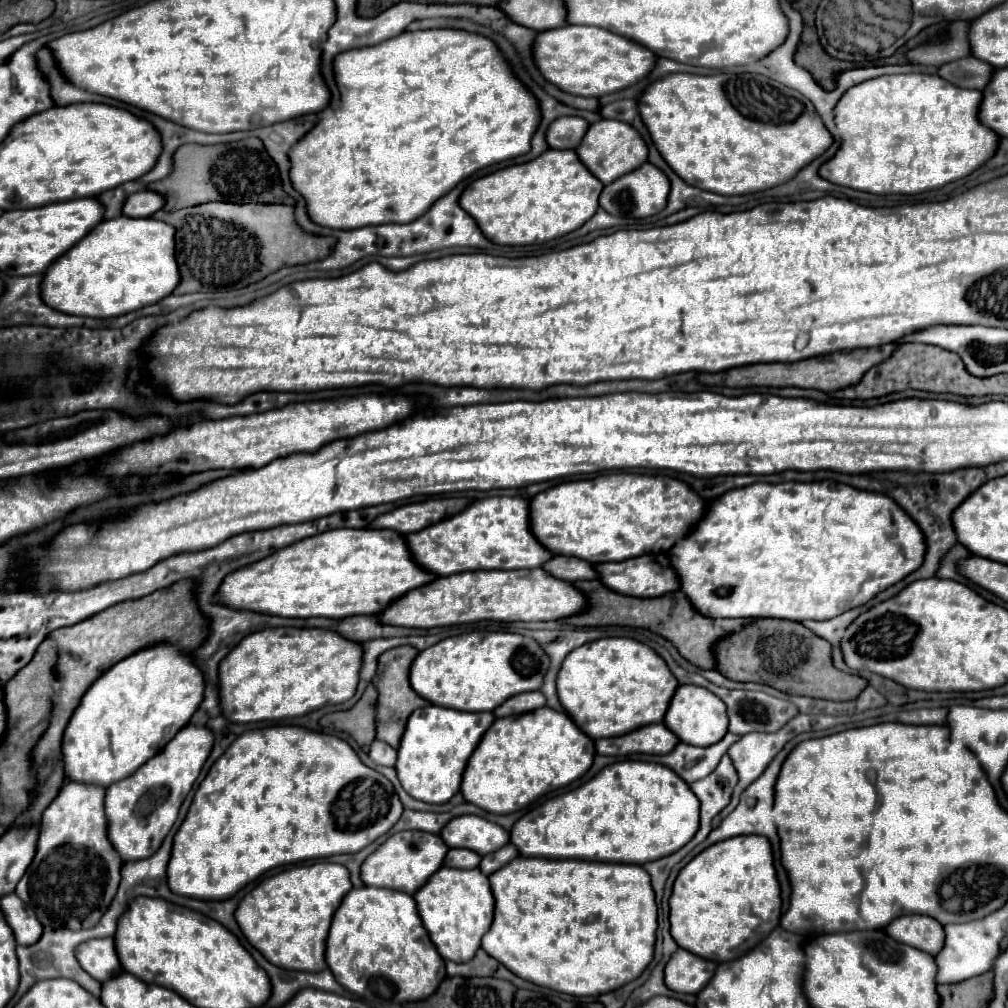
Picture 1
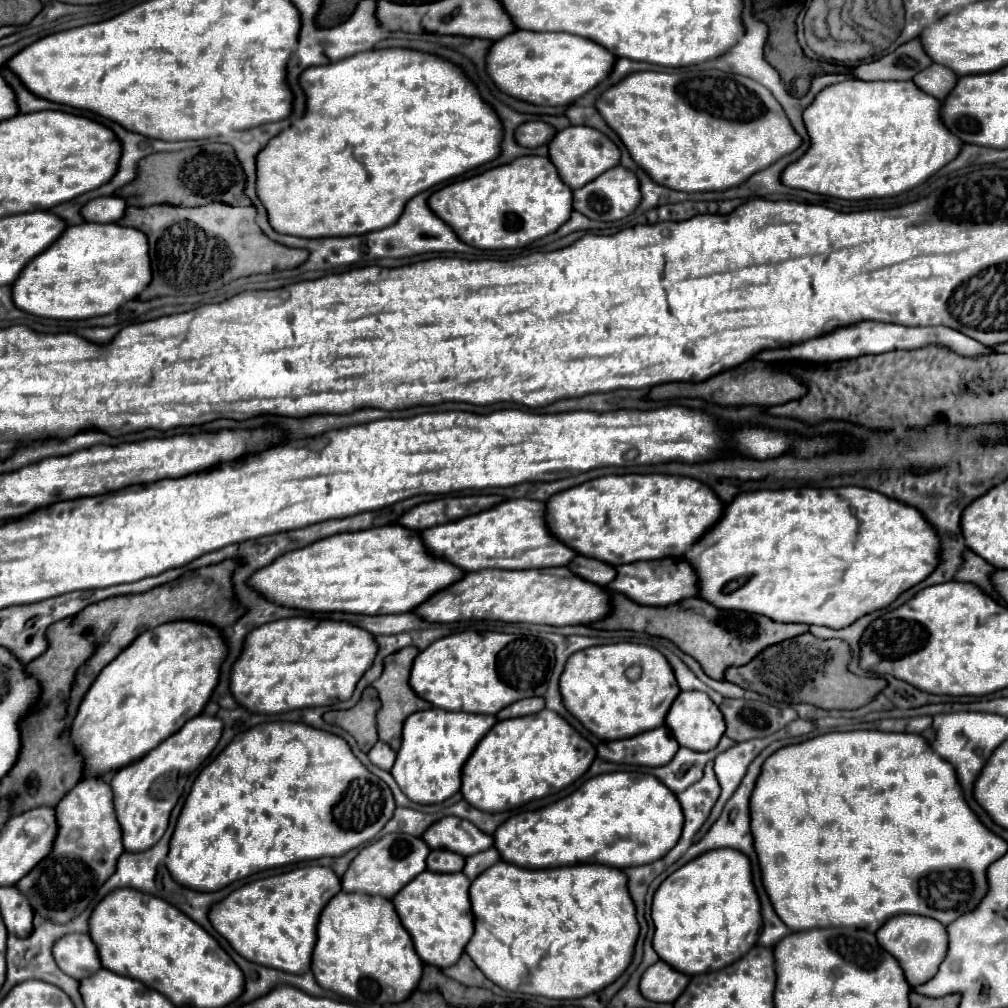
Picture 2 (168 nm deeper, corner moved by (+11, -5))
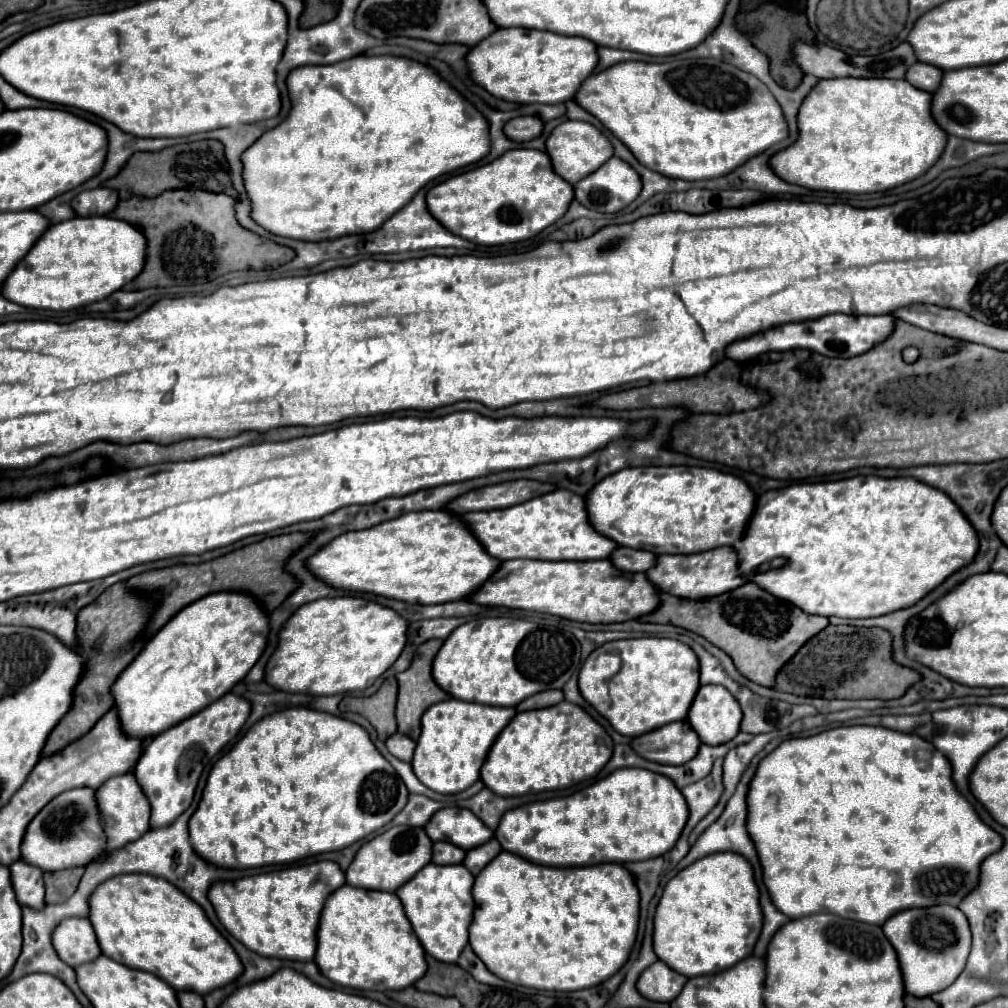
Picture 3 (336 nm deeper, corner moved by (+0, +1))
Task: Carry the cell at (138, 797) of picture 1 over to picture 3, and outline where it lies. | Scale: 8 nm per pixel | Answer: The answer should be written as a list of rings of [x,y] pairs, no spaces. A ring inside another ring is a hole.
[[[227,693],[199,713],[183,719],[181,723],[169,727],[167,731],[151,739],[135,767],[135,777],[151,803],[151,827],[163,827],[173,823],[191,805],[197,781],[205,765],[209,765],[213,757],[239,733],[249,713],[251,703],[245,697]]]

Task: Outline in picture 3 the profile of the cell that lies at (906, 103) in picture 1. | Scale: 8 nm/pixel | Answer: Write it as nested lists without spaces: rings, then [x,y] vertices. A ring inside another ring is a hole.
[[[823,79],[809,91],[799,107],[797,141],[769,157],[769,167],[783,181],[811,191],[875,193],[903,185],[923,175],[945,149],[947,135],[931,123],[927,103],[931,103],[931,93],[911,87],[905,79]]]

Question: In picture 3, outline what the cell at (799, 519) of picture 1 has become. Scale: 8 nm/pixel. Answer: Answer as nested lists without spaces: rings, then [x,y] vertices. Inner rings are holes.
[[[855,475],[855,477],[847,477],[839,481],[793,483],[789,487],[763,493],[757,499],[757,507],[749,521],[745,537],[735,547],[739,547],[739,567],[743,567],[743,573],[749,577],[747,581],[755,581],[759,583],[759,587],[767,587],[771,595],[779,595],[779,599],[787,599],[789,603],[795,603],[797,607],[803,607],[803,611],[813,613],[813,615],[827,615],[827,617],[835,615],[835,617],[845,617],[845,619],[859,619],[859,617],[879,617],[879,615],[887,615],[887,613],[915,605],[929,591],[941,585],[951,573],[971,563],[977,555],[979,543],[977,543],[975,527],[957,507],[957,503],[951,497],[947,497],[943,491],[937,491],[935,487],[925,485],[913,477],[885,479],[877,475]]]

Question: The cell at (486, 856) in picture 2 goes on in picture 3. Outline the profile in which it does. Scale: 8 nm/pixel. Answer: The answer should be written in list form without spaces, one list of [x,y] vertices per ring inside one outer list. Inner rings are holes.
[[[489,839],[487,843],[483,843],[483,845],[475,847],[475,849],[469,849],[467,855],[465,855],[463,865],[471,871],[471,875],[477,875],[499,851],[501,851],[499,841],[497,839]]]

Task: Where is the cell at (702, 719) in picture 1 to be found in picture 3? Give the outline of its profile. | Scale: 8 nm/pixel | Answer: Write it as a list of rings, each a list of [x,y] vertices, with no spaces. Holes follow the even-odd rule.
[[[703,685],[689,709],[687,721],[707,745],[721,745],[739,733],[743,711],[739,701],[721,685]]]

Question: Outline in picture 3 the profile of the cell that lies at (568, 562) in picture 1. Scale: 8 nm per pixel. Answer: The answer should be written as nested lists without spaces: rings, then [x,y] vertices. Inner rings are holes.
[[[619,547],[613,555],[611,561],[617,569],[629,571],[629,573],[639,573],[639,571],[649,571],[657,563],[657,555],[651,551],[643,549],[631,549],[631,547]]]

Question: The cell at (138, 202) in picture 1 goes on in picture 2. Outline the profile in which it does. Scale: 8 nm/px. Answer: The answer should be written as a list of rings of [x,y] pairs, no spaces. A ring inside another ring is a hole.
[[[98,197],[82,207],[82,215],[92,223],[116,223],[126,213],[126,201],[122,197]]]

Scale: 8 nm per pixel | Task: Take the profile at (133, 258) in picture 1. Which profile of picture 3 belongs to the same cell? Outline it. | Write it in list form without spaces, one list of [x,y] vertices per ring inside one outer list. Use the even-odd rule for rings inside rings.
[[[73,217],[51,225],[1,283],[3,297],[29,307],[69,311],[101,301],[143,269],[143,233],[113,217]]]

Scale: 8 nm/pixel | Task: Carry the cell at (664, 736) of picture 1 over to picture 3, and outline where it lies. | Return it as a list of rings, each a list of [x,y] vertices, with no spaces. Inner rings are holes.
[[[675,721],[641,737],[635,737],[631,747],[649,761],[679,765],[691,761],[697,755],[699,745],[701,739],[689,721]]]

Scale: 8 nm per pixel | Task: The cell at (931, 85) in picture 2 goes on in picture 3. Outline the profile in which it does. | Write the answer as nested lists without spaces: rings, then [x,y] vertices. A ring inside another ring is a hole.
[[[913,63],[907,73],[905,73],[905,81],[909,81],[913,87],[921,89],[921,91],[935,91],[935,87],[939,87],[939,79],[941,79],[943,71],[927,65],[927,63]]]

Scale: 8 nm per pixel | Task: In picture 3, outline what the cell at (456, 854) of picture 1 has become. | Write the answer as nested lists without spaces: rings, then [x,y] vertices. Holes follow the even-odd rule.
[[[433,843],[433,863],[437,865],[455,865],[463,861],[465,851],[461,847],[455,847],[453,843]]]

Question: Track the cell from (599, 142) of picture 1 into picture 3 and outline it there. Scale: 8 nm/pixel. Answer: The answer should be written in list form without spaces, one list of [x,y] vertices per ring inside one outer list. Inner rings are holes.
[[[563,121],[561,125],[557,125],[551,131],[545,145],[547,145],[547,155],[551,159],[553,171],[557,171],[559,177],[571,185],[575,185],[579,179],[587,177],[595,169],[599,169],[607,159],[613,157],[609,139],[597,127],[593,127],[591,123],[585,123],[585,121]]]

